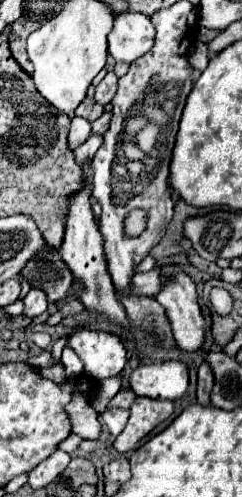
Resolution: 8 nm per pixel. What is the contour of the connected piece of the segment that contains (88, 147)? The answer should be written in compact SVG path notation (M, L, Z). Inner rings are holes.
M93 135L93 137L89 137L83 145L79 145L73 153L75 153L75 159L77 159L77 163L83 167L87 161L91 161L93 159L93 155L95 155L95 151L97 151L97 147L101 145L101 135Z

